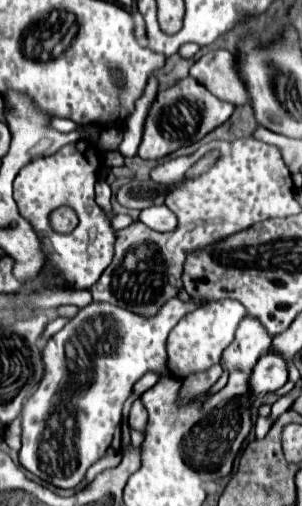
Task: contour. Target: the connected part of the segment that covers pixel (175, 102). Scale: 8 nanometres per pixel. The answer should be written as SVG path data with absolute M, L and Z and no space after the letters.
M181 80L175 86L161 90L159 96L155 96L155 100L151 102L149 114L145 118L143 140L137 154L145 160L159 160L183 146L199 142L213 128L221 126L233 114L233 110L233 104L221 102L197 80Z

